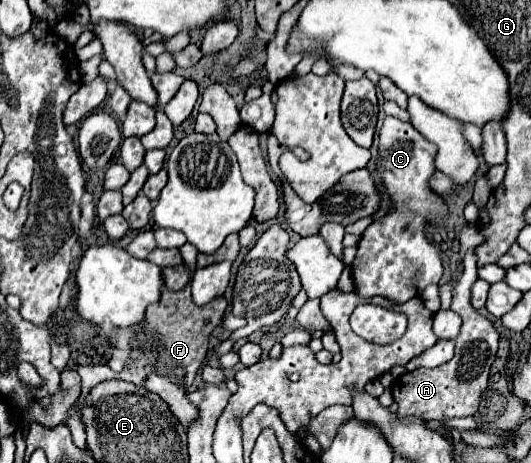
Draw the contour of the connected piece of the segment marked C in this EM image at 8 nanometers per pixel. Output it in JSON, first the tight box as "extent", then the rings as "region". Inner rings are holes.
{"extent":[352,117,448,305],"region":[[[398,117],[384,119],[380,129],[380,167],[376,173],[384,179],[394,211],[372,223],[358,245],[358,255],[352,263],[352,281],[360,297],[372,299],[380,295],[400,305],[440,281],[442,263],[438,247],[432,245],[426,233],[426,225],[432,219],[448,215],[448,205],[428,187],[428,179],[436,171],[434,157],[436,147],[412,123],[404,123]]]}

